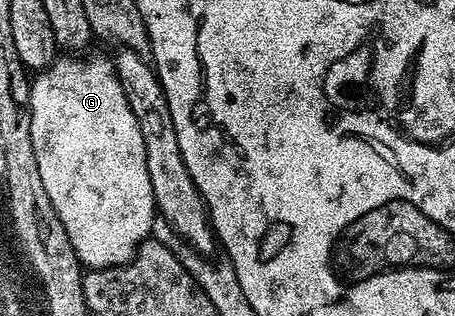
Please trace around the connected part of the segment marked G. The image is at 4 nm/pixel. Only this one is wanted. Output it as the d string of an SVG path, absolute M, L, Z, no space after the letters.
M74 55L60 57L51 60L30 82L32 151L36 151L36 167L40 167L44 191L48 191L56 215L64 223L64 231L68 231L79 262L87 270L125 265L133 259L139 245L151 236L156 220L140 125L128 107L111 60L90 57L87 61L78 61L82 59Z

